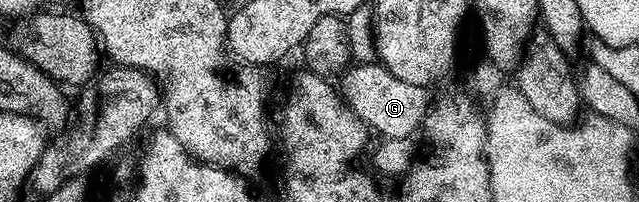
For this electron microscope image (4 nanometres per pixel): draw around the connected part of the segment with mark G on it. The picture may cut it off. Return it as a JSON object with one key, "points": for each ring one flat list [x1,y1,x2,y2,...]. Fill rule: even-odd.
{"points":[[357,65,344,70,338,81,344,102,371,130,380,132,381,138,402,139,412,137,423,126,429,112,429,90,423,85,405,83,398,75,390,75,385,65],[341,80,341,81,340,81]]}

